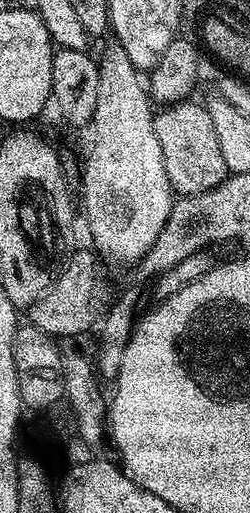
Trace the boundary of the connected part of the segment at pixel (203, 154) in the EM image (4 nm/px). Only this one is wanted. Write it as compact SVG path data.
M183 100L171 103L161 110L154 117L153 131L160 143L164 172L171 191L186 197L220 185L228 176L229 170L216 144L209 109L204 104L194 103L194 100Z

